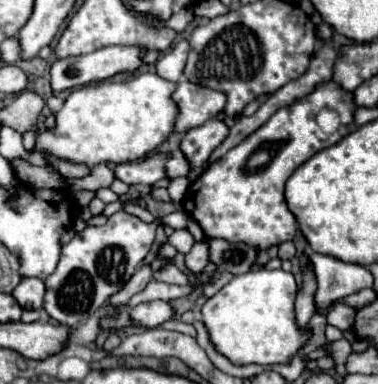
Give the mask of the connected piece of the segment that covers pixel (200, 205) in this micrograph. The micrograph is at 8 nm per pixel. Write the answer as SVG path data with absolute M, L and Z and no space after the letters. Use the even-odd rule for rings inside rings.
M334 81L318 83L308 95L278 109L260 129L230 149L222 159L214 161L188 187L182 199L184 209L198 221L204 235L210 239L226 237L226 241L246 241L248 245L258 245L258 249L290 241L298 231L298 223L284 199L286 179L314 153L356 131L356 109L352 91L342 89ZM322 109L332 109L340 115L340 127L330 135L316 125L316 115Z

